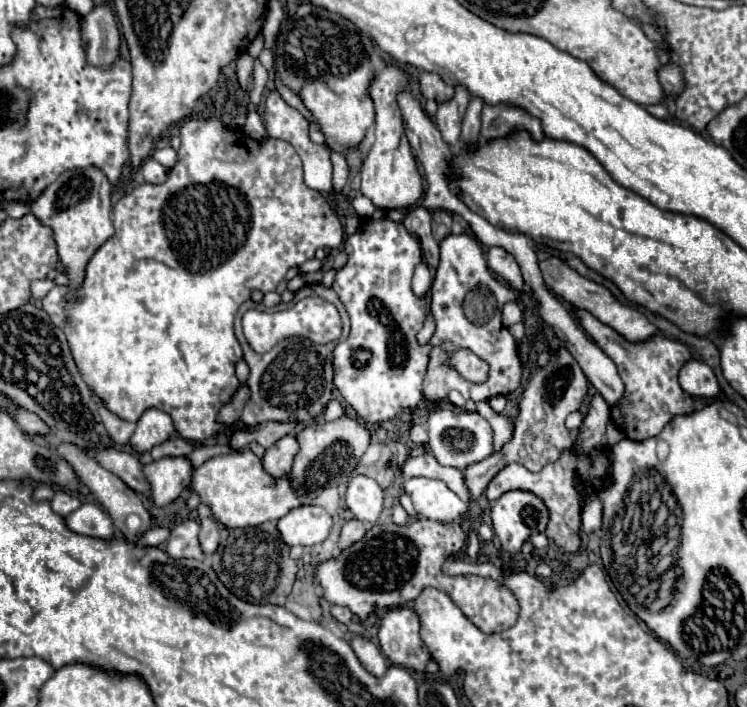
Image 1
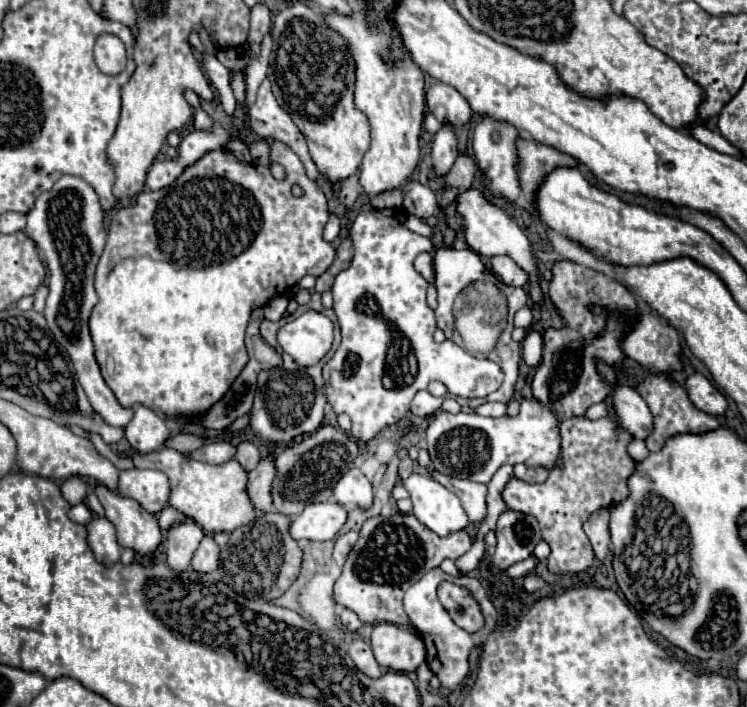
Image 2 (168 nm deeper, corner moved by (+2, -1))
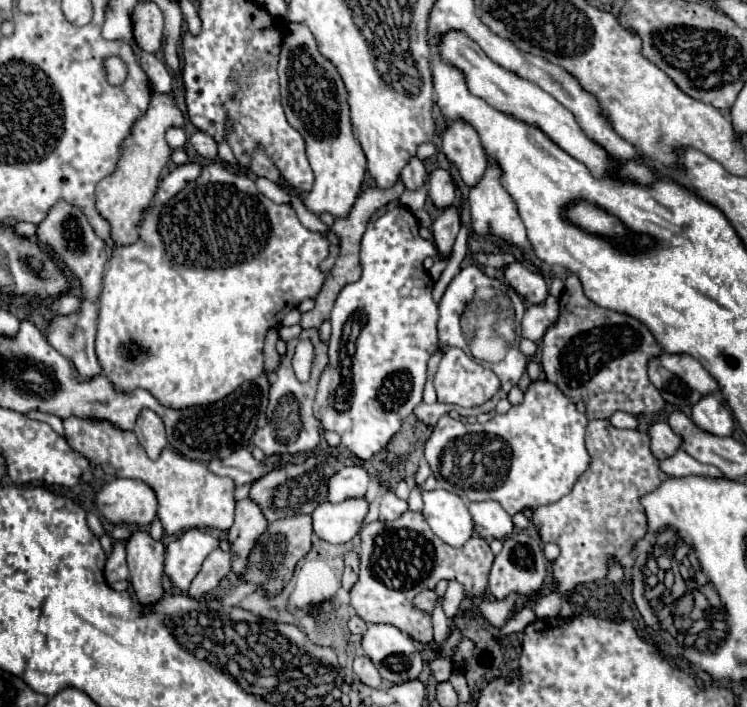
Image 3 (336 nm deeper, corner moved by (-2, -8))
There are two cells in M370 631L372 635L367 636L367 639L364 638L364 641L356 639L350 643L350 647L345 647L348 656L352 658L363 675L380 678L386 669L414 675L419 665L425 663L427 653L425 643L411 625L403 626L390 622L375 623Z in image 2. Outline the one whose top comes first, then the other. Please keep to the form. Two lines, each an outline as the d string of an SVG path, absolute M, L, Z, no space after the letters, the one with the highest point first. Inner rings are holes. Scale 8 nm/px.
M375 623L370 631L372 635L367 639L381 668L414 675L419 665L425 663L425 643L411 625Z
M356 639L350 643L350 647L345 647L348 656L352 658L356 667L363 673L371 678L380 678L383 676L385 669L381 668L381 665L376 662L374 658L371 644L369 644L368 639Z

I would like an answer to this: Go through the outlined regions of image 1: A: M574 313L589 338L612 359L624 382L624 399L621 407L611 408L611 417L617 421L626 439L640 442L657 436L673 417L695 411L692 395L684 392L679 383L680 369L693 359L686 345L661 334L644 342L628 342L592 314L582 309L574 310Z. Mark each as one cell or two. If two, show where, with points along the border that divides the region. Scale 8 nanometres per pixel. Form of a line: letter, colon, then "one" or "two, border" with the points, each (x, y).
A: one

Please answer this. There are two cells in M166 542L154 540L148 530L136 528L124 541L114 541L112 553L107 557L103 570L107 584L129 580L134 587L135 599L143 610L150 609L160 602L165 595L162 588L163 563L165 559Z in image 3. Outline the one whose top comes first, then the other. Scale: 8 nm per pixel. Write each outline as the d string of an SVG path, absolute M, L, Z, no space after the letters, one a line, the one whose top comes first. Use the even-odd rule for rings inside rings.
M136 528L125 541L127 565L135 599L143 610L150 609L165 595L162 588L166 542L154 540L148 530Z
M114 541L112 553L106 559L103 573L109 585L114 584L114 582L130 579L124 541Z

